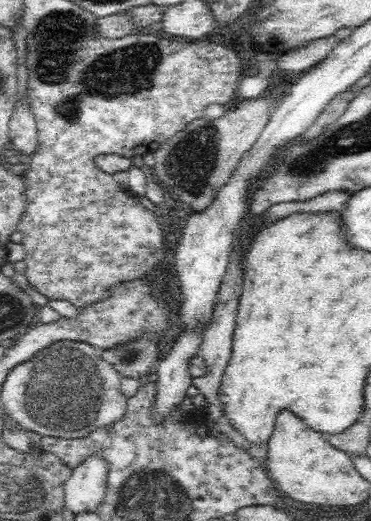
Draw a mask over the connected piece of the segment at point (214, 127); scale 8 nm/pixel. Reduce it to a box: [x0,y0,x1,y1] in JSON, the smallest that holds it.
[153,96,277,212]

